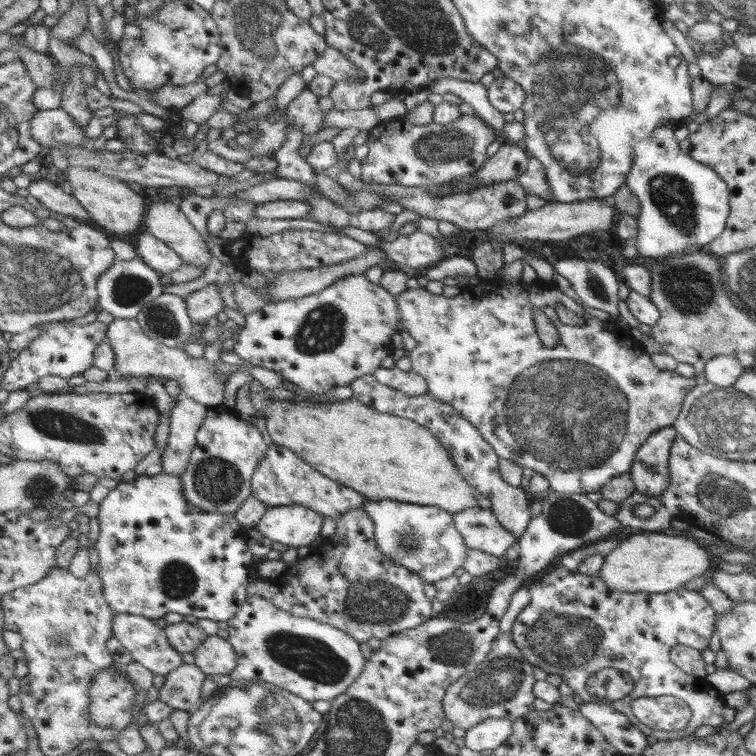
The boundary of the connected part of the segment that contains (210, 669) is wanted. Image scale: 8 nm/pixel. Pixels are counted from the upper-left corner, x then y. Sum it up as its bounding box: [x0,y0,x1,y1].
[194,635,239,676]

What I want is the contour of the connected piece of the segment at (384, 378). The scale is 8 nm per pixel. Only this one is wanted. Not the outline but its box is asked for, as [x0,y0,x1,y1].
[376,367,430,396]

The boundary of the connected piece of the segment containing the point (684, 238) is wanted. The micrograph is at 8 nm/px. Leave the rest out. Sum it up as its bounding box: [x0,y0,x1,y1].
[625,125,729,261]

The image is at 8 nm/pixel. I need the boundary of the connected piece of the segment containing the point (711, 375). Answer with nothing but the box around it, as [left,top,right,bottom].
[700,355,746,387]

